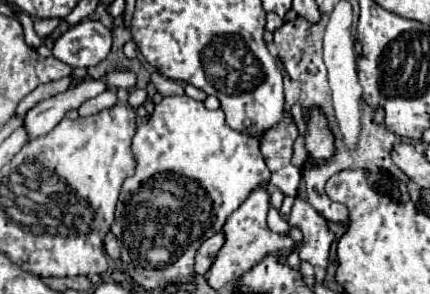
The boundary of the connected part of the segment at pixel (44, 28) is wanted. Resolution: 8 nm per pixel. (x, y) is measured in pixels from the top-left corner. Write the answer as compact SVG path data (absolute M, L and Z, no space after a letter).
M55 17L55 19L37 19L35 21L35 31L37 31L39 37L47 37L61 21L63 19L59 19L59 17Z

